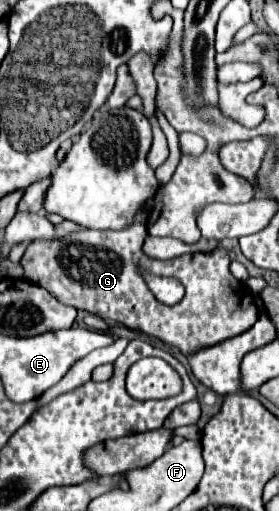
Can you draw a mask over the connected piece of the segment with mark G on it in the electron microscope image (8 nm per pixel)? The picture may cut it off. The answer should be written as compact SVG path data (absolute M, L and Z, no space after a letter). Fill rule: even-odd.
M143 205L135 215L133 226L125 230L79 228L59 240L31 242L21 258L21 266L31 282L49 290L59 302L155 336L171 346L177 346L185 356L197 352L199 348L215 346L233 338L257 322L259 314L255 296L245 282L237 280L229 272L231 260L225 248L183 254L171 260L149 258L143 254L146 223L147 213ZM137 264L157 276L173 276L181 280L185 286L183 300L173 306L161 304L137 272Z

